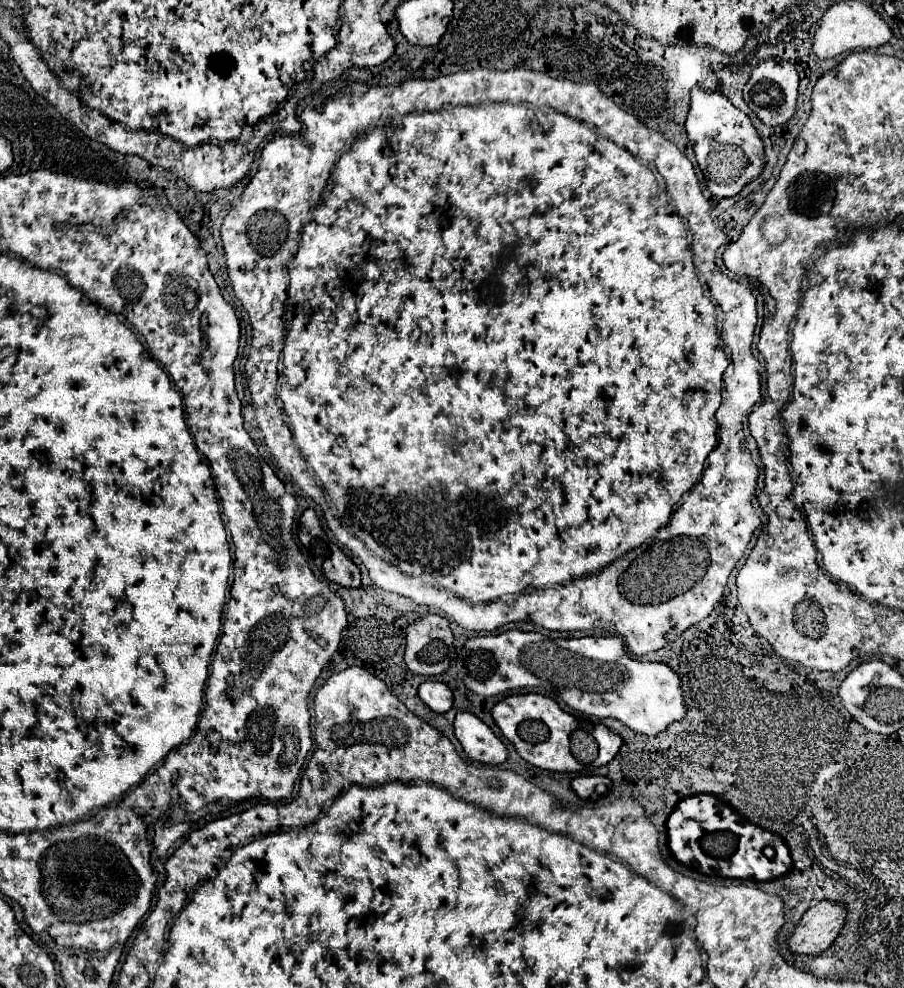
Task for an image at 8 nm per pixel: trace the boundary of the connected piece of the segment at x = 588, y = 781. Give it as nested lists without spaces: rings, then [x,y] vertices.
[[[580,775],[580,777],[576,777],[572,781],[572,789],[576,791],[578,797],[588,799],[594,793],[594,789],[596,789],[598,783],[608,783],[608,781],[610,781],[608,777],[586,777],[586,775]]]

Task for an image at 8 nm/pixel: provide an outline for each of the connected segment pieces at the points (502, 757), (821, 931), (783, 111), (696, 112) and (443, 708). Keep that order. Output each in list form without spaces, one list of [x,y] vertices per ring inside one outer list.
[[[458,713],[454,719],[454,733],[462,743],[464,753],[480,763],[500,765],[506,761],[506,747],[494,731],[472,713]]]
[[[818,901],[802,915],[800,923],[790,935],[790,951],[820,955],[834,943],[840,929],[844,927],[844,919],[846,907],[842,903]]]
[[[766,59],[756,65],[756,69],[750,75],[750,81],[744,87],[744,101],[750,105],[750,109],[762,119],[764,125],[774,127],[786,123],[796,109],[796,93],[798,93],[798,71],[792,63],[784,59]]]
[[[700,87],[692,89],[686,131],[712,195],[734,197],[744,189],[744,185],[748,185],[762,173],[766,157],[764,143],[758,131],[754,129],[750,117],[738,107],[734,107],[722,93],[708,93]]]
[[[424,681],[418,689],[420,699],[436,713],[446,713],[452,707],[452,691],[446,683],[440,681]]]

